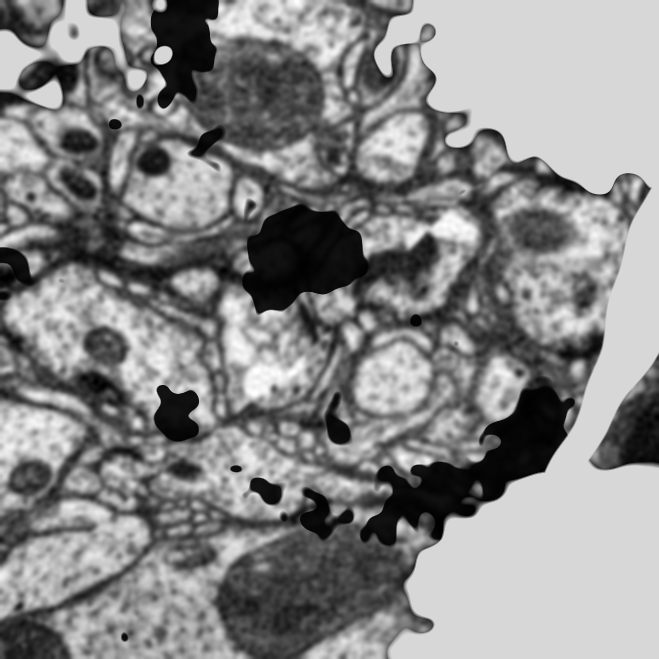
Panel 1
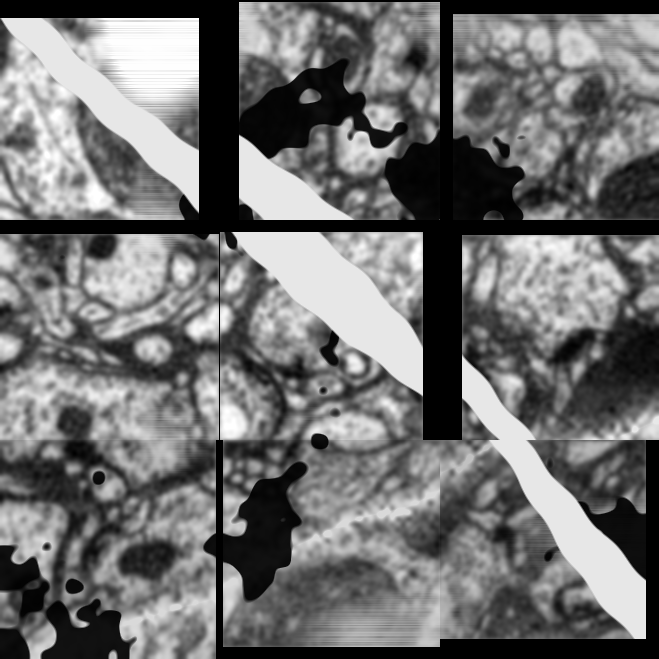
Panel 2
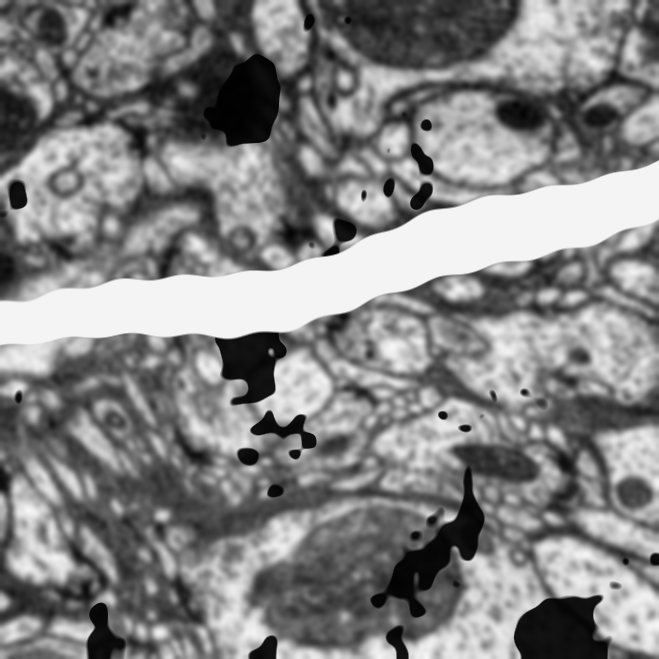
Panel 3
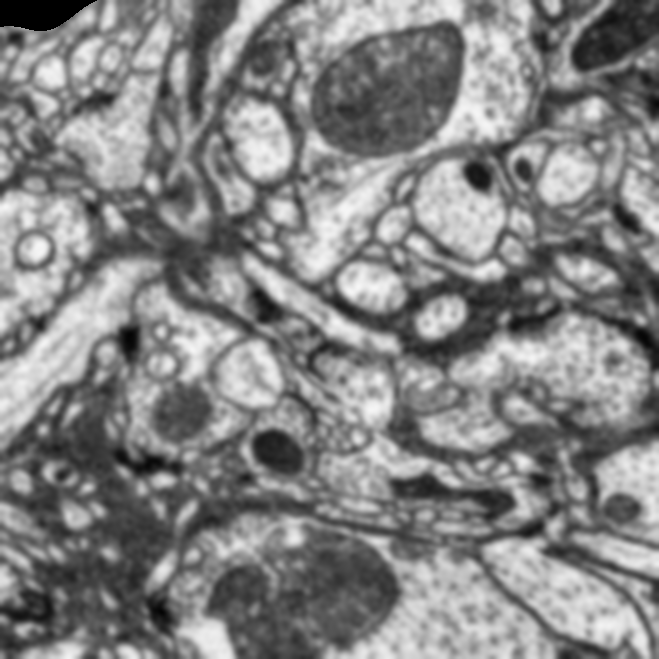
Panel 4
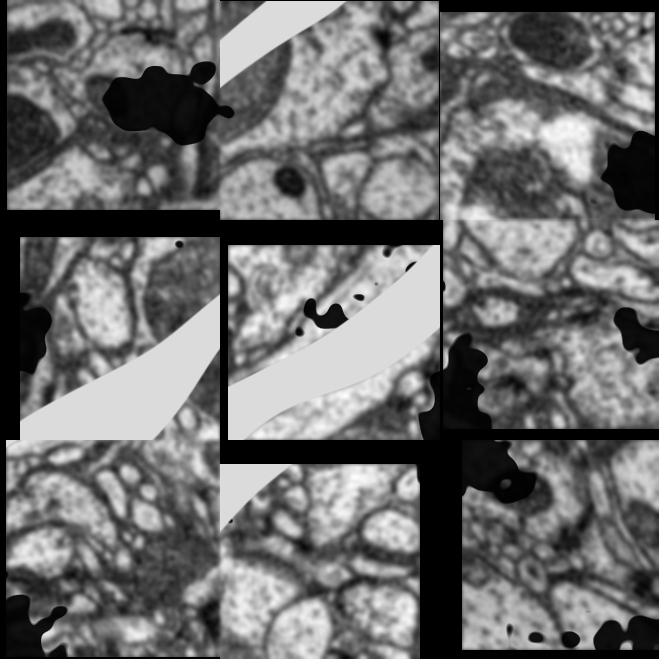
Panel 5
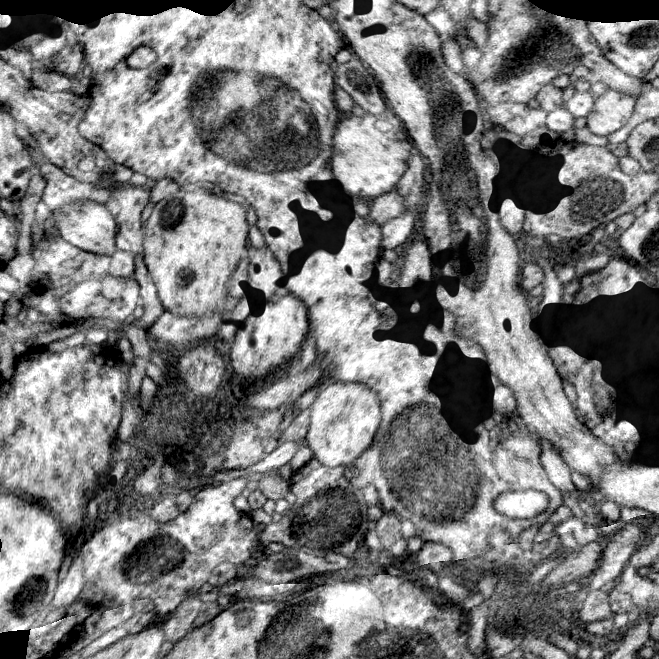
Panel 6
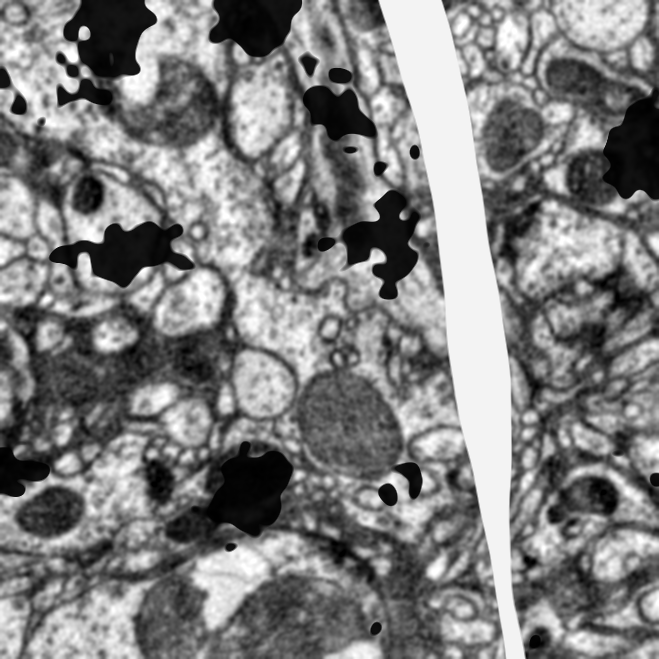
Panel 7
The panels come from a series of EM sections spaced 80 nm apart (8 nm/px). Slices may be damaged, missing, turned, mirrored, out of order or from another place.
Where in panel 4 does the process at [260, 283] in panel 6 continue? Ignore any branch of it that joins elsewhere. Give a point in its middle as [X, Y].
[392, 227]

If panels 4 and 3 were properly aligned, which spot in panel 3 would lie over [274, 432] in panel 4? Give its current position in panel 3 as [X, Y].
[329, 431]

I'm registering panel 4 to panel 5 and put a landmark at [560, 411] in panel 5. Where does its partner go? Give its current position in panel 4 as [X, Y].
[553, 434]

